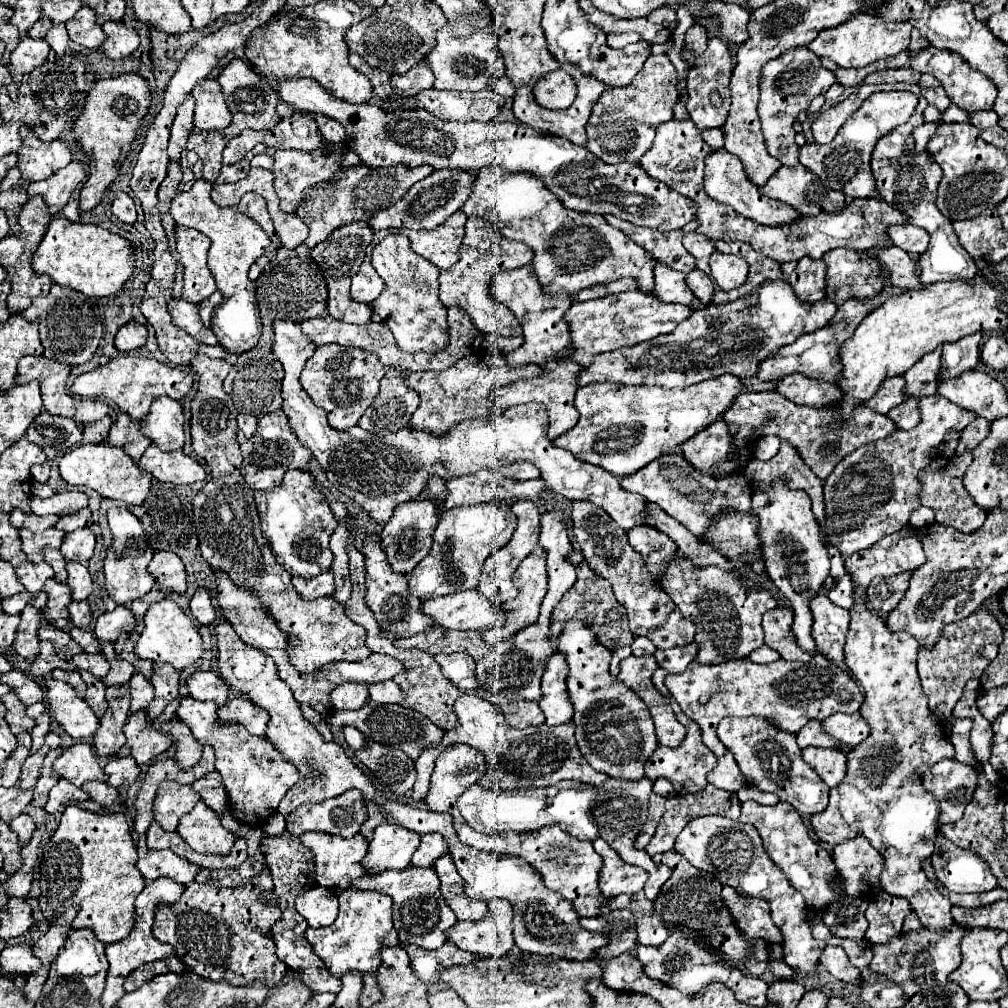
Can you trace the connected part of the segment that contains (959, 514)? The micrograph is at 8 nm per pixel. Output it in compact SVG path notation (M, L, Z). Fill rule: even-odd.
M965 453L961 457L953 457L953 459L937 457L937 459L931 461L929 467L921 469L921 473L919 473L919 481L923 485L921 505L931 507L935 511L935 521L937 523L949 525L949 527L953 527L957 531L963 531L963 533L977 531L985 521L985 511L981 507L977 507L977 503L973 501L973 497L965 491L965 487L961 483L965 469L971 465L971 459L973 459L971 453Z

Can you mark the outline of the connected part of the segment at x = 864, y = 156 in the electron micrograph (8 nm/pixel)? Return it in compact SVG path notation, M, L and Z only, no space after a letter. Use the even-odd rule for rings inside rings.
M879 91L867 97L865 103L843 123L837 137L829 145L819 143L805 143L801 147L799 163L811 169L827 187L835 191L843 191L845 195L859 199L859 197L873 197L875 193L875 179L871 175L871 153L875 143L887 135L897 125L909 121L917 107L917 97L905 91Z

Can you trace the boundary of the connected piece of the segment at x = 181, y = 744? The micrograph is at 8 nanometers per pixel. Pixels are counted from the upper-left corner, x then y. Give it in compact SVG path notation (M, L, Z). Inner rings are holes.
M173 719L169 723L163 725L163 733L171 735L177 743L177 753L175 753L175 761L179 763L181 769L189 769L191 765L195 765L203 753L203 745L199 741L195 741L191 729L179 721Z

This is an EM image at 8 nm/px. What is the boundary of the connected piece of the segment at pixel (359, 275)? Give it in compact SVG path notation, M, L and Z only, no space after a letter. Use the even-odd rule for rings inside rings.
M375 231L375 237L373 237L369 249L367 249L365 261L363 261L361 269L359 269L359 271L353 275L353 279L351 279L351 281L353 281L353 285L351 285L351 297L353 297L355 301L373 303L373 301L379 297L379 293L375 293L375 287L377 287L377 289L383 289L383 287L385 287L383 281L381 281L379 277L375 277L375 269L373 269L373 265L371 265L371 251L373 251L373 247L375 247L385 235L387 235L387 231Z

